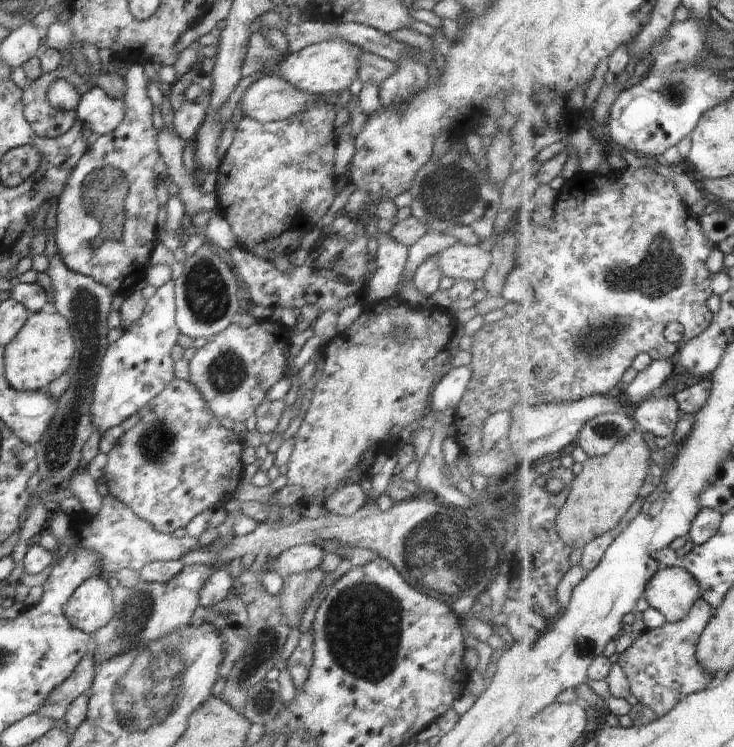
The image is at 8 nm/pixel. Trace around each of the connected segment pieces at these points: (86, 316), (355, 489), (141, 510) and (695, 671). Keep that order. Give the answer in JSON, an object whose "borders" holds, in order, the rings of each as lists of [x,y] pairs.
{"borders":[[[[58,254],[48,257],[48,260],[47,275],[50,276],[54,292],[56,292],[54,310],[70,323],[75,342],[74,354],[69,366],[70,386],[65,393],[62,393],[48,430],[40,441],[33,444],[36,449],[38,467],[34,483],[44,480],[44,482],[50,482],[50,490],[55,490],[65,487],[74,472],[81,468],[81,452],[84,443],[94,430],[89,408],[99,366],[104,351],[109,345],[106,337],[109,331],[107,318],[111,312],[110,303],[115,294],[107,286],[96,282],[93,278],[68,268]]],[[[357,482],[338,487],[325,498],[322,504],[330,515],[347,517],[356,514],[356,511],[360,510],[365,502],[366,496]]],[[[174,377],[167,388],[138,413],[141,416],[138,424],[127,430],[107,454],[103,474],[110,495],[165,535],[185,528],[194,516],[208,508],[216,510],[234,501],[233,494],[241,484],[244,469],[240,460],[244,448],[241,430],[220,425],[194,383]]],[[[702,597],[684,620],[677,623],[667,621],[659,629],[646,629],[630,647],[620,654],[618,662],[624,667],[626,674],[629,676],[634,696],[638,698],[640,703],[644,703],[653,711],[656,711],[659,717],[672,712],[686,697],[710,689],[711,684],[716,680],[713,673],[710,673],[708,668],[701,663],[697,653],[702,635],[705,634],[705,630],[713,620],[712,607]]]]}

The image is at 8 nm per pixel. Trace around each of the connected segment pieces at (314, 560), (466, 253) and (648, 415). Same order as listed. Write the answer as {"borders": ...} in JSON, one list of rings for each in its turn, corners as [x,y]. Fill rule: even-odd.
{"borders":[[[[319,544],[296,545],[282,551],[272,564],[266,562],[267,569],[277,568],[280,576],[286,578],[289,574],[320,568],[324,550]]],[[[455,243],[435,254],[443,276],[456,282],[478,282],[483,280],[491,265],[491,256],[487,247]]],[[[675,396],[663,399],[650,398],[637,410],[636,418],[645,431],[668,439],[674,436],[678,428],[680,410],[680,403]]]]}

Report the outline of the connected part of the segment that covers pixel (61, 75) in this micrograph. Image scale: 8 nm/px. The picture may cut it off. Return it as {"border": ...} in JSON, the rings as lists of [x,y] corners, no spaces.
{"border":[[[72,54],[71,62],[63,67],[58,68],[51,73],[44,73],[34,82],[22,90],[22,100],[23,100],[23,115],[25,116],[26,122],[31,126],[31,129],[42,138],[57,137],[61,134],[64,134],[67,130],[70,130],[70,127],[74,124],[74,121],[77,119],[77,112],[74,109],[65,111],[64,109],[57,109],[52,106],[47,99],[47,94],[49,89],[52,86],[53,82],[66,81],[69,82],[75,89],[76,92],[79,92],[80,96],[87,93],[94,85],[90,82],[86,82],[87,78],[80,78],[71,67],[72,64]]]}

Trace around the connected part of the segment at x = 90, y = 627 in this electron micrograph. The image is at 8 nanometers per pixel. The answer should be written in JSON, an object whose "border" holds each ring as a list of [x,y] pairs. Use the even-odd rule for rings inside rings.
{"border":[[[103,575],[86,579],[65,606],[70,624],[90,636],[110,622],[114,611],[113,589]]]}

